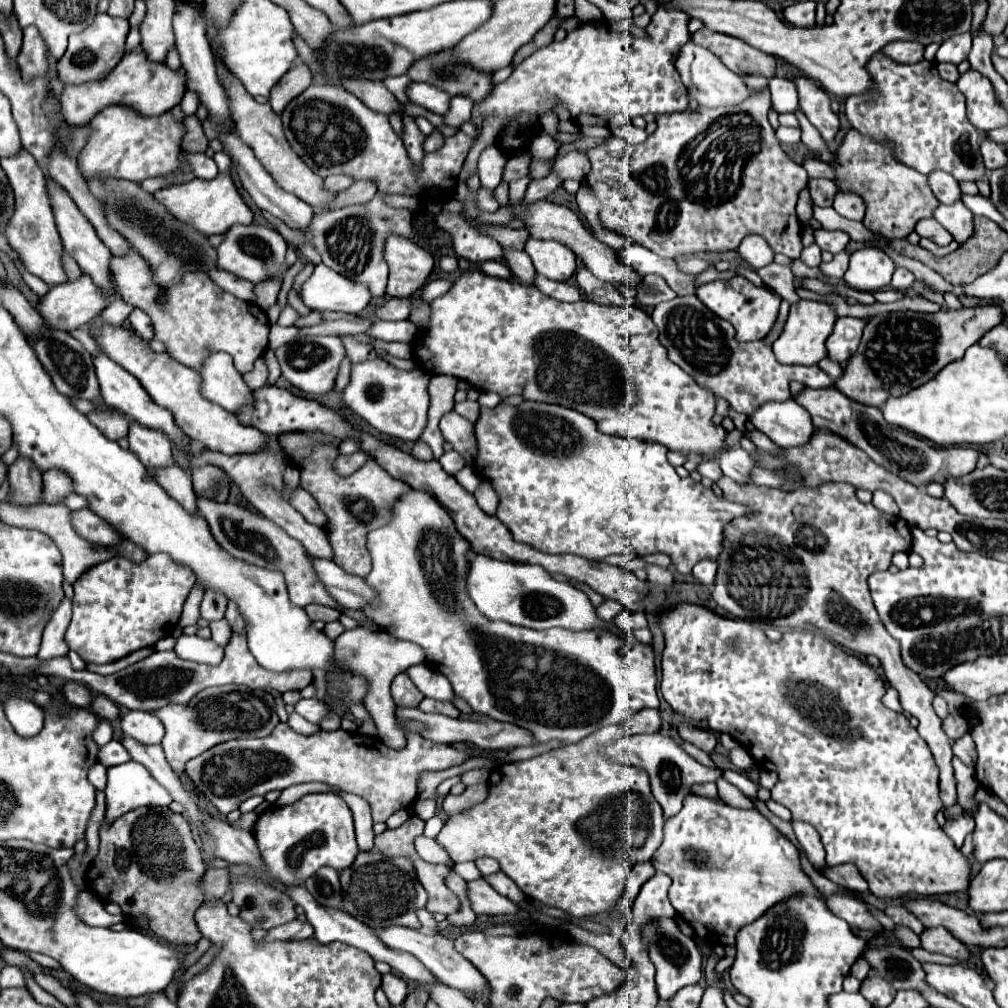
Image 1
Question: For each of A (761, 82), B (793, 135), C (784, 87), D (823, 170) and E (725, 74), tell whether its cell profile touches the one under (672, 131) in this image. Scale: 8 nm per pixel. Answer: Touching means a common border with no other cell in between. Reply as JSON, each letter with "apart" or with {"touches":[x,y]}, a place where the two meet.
{"A":{"touches":[759,90]},"B":{"touches":[777,137]},"C":{"touches":[770,96]},"D":{"touches":[806,172]},"E":{"touches":[725,105]}}

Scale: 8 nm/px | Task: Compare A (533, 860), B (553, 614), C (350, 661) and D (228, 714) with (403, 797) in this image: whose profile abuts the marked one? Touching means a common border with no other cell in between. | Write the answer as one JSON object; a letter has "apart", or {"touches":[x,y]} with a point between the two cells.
{"A":"apart","B":"apart","C":{"touches":[390,746]},"D":{"touches":[229,740]}}

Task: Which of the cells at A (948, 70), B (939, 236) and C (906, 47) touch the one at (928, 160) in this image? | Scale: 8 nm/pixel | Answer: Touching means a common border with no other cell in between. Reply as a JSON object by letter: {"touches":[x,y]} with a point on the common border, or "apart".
{"A":{"touches":[941,76]},"B":"apart","C":{"touches":[899,61]}}

